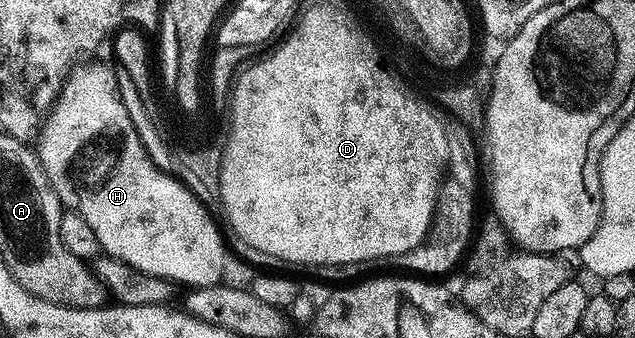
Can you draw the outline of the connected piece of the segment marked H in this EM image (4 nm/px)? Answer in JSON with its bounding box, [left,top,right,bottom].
[36,64,228,287]

